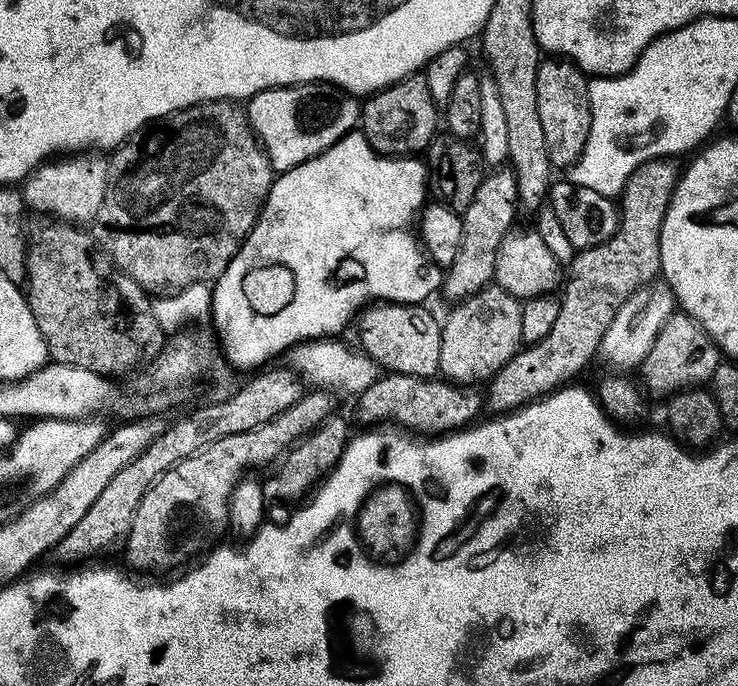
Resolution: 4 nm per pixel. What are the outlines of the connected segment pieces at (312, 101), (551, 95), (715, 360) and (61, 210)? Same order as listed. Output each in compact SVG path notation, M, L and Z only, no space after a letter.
M287 84L284 88L267 88L254 94L246 104L248 124L260 145L268 153L273 173L290 171L294 166L322 154L334 142L353 131L362 120L362 104L355 95L349 94L335 84Z
M544 58L538 66L538 78L534 82L534 94L538 94L538 119L542 121L548 157L557 169L571 169L584 153L586 138L590 138L592 111L588 81L589 77L570 60Z
M676 310L662 326L650 352L638 367L638 374L649 393L657 392L658 395L667 397L686 388L707 385L720 363L722 353L706 334L704 327L687 312Z
M83 152L59 160L41 164L23 181L20 193L25 207L78 226L95 221L105 198L109 159L98 152Z

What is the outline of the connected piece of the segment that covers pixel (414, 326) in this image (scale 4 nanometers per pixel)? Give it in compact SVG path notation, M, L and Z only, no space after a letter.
M373 302L359 313L354 328L360 331L359 347L385 373L397 372L432 378L439 373L438 350L440 349L440 325L424 304L393 304Z

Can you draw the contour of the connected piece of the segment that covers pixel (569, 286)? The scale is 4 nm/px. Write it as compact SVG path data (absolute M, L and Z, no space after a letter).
M672 158L649 160L628 180L628 185L618 197L620 224L608 241L595 245L592 248L577 251L572 257L571 264L566 268L566 279L562 284L562 299L558 310L558 322L554 322L554 330L546 334L536 344L527 345L523 350L513 354L510 362L501 372L497 372L487 385L486 408L492 414L507 414L515 409L523 408L556 391L557 388L567 385L588 363L597 359L599 344L607 327L610 326L619 307L636 290L646 286L661 275L660 270L660 235L662 222L666 218L666 210L672 202L672 195L676 189L676 181L680 178L681 169L676 168L677 161Z

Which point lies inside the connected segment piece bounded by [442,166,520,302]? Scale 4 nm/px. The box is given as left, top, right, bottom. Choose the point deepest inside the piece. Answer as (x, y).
(491, 215)

